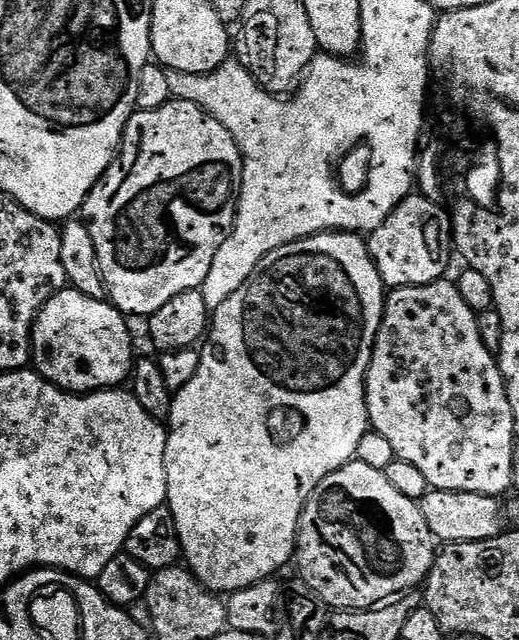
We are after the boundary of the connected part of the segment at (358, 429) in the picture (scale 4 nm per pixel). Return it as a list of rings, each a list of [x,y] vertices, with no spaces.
[[[319,232],[317,236],[295,240],[266,254],[241,288],[234,290],[222,306],[215,308],[210,320],[210,338],[205,339],[199,349],[198,374],[194,374],[194,378],[190,378],[190,382],[186,382],[186,386],[182,386],[182,390],[172,397],[172,412],[166,421],[168,441],[164,463],[168,487],[166,507],[174,514],[174,522],[178,526],[182,560],[205,588],[217,594],[231,594],[239,588],[249,588],[261,580],[275,577],[275,572],[293,559],[300,515],[318,482],[356,459],[358,442],[362,442],[364,435],[370,431],[364,382],[368,379],[372,347],[384,320],[385,299],[386,286],[376,270],[372,255],[368,253],[365,237],[354,232]]]

